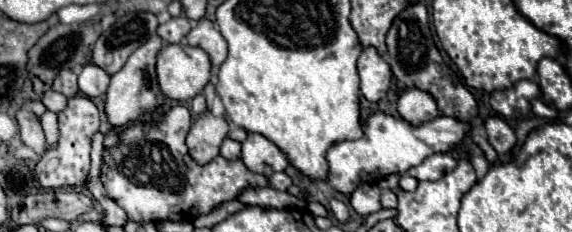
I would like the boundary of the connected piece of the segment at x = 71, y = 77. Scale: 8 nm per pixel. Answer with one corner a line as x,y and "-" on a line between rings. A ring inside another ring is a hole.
61,70
53,80
53,90
67,98
67,108
61,110
59,116
59,142
57,148
47,148
41,160
35,164
35,178
43,188
67,188
79,186
89,172
89,152
91,152
91,136
99,130
99,110
87,98
79,94
77,74
73,70

